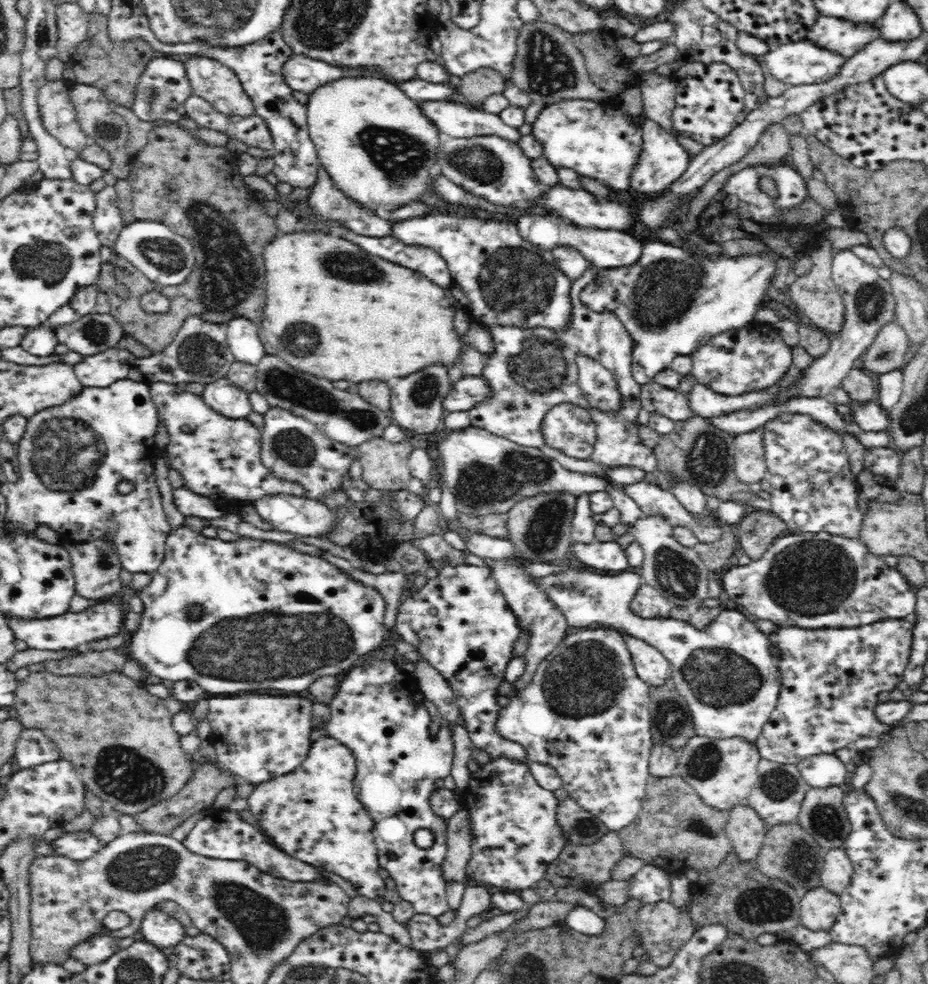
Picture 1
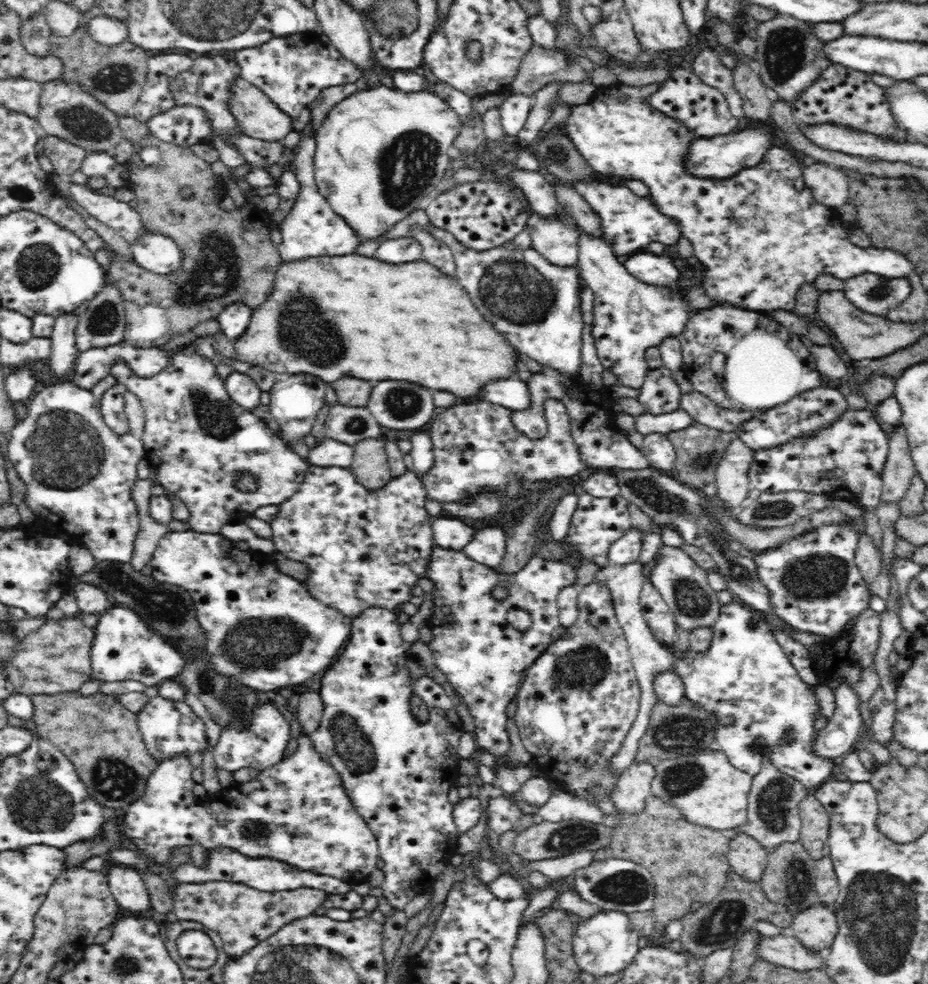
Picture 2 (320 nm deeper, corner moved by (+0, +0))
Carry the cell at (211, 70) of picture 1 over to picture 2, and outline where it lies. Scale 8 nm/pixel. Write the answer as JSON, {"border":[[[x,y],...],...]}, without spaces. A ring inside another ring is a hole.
{"border":[[[240,77],[232,86],[232,96],[229,99],[229,110],[237,124],[241,126],[246,135],[268,142],[279,142],[292,132],[292,117],[287,116],[273,104],[272,100],[251,82]]]}

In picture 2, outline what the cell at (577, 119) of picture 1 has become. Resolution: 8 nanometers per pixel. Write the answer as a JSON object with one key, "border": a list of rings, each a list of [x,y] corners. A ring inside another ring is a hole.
{"border":[[[622,82],[614,85],[614,88],[610,88],[606,94],[600,94],[594,96],[590,102],[586,104],[576,105],[570,110],[568,118],[562,124],[561,129],[569,137],[569,140],[573,142],[577,148],[577,152],[581,154],[588,161],[588,164],[600,174],[607,174],[608,176],[618,176],[618,178],[634,178],[634,180],[642,180],[648,188],[650,188],[650,194],[654,198],[656,206],[660,206],[660,212],[666,214],[666,216],[675,218],[679,222],[679,228],[682,230],[681,234],[690,240],[692,247],[694,247],[694,257],[700,261],[702,266],[705,267],[704,275],[702,277],[702,288],[706,292],[706,295],[711,300],[717,302],[728,302],[730,305],[740,307],[742,309],[748,309],[758,312],[774,312],[774,310],[786,310],[792,311],[795,308],[795,298],[798,294],[798,290],[808,284],[809,286],[815,286],[816,279],[820,275],[831,275],[840,280],[846,280],[848,278],[854,278],[860,274],[876,274],[887,278],[909,278],[912,264],[905,258],[905,256],[896,251],[873,248],[870,247],[856,247],[852,242],[849,242],[847,227],[844,226],[843,221],[838,218],[836,209],[820,204],[812,194],[812,191],[805,185],[803,179],[803,170],[800,168],[800,163],[796,161],[795,156],[790,151],[780,147],[771,146],[762,160],[750,168],[744,168],[739,173],[734,174],[730,178],[700,178],[693,176],[687,172],[687,152],[688,146],[691,142],[694,142],[698,136],[696,136],[685,124],[682,124],[677,118],[672,118],[659,110],[656,110],[650,103],[648,103],[647,97],[653,92],[662,88],[662,82],[655,82],[640,86],[626,85],[626,96],[622,98],[622,85],[626,85]]]}

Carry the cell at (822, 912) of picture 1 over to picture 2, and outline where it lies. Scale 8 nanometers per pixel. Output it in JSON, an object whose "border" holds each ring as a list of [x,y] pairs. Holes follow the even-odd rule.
{"border":[[[820,902],[796,912],[789,933],[808,950],[826,952],[838,934],[839,926],[832,907]]]}

